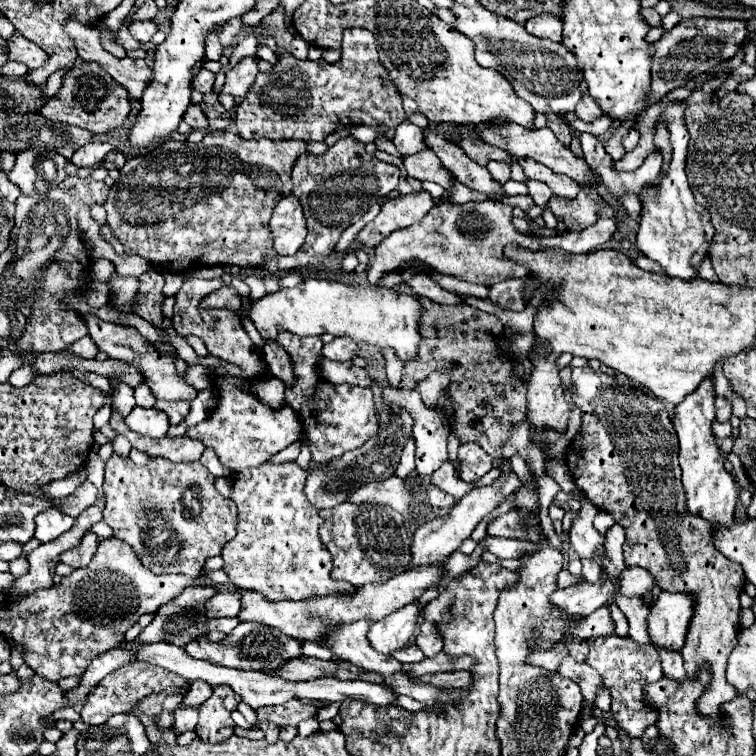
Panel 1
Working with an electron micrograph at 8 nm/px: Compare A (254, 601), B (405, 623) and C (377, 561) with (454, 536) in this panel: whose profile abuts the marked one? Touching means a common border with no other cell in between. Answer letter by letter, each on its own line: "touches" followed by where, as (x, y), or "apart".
A: touches (425, 565)
B: apart
C: touches (410, 553)

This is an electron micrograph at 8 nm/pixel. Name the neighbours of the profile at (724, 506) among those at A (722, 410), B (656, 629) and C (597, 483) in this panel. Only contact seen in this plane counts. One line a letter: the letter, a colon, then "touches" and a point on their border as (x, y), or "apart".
A: touches (714, 408)
B: apart
C: touches (681, 480)

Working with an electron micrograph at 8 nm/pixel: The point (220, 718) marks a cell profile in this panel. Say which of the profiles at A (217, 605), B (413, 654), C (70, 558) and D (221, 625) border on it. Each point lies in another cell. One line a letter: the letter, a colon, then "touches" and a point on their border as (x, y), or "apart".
A: apart
B: apart
C: apart
D: apart

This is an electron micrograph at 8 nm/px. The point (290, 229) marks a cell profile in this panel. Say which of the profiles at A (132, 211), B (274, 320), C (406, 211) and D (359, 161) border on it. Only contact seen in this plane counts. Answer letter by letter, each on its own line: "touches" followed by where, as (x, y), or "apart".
A: touches (269, 226)
B: apart
C: apart
D: touches (305, 225)

